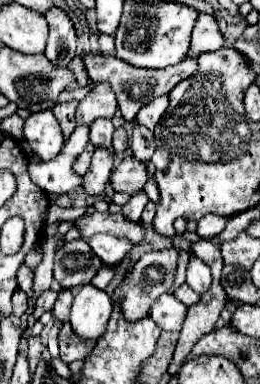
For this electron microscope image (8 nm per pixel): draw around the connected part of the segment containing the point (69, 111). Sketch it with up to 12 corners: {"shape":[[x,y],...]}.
{"shape":[[77,101],[53,107],[65,139],[75,129]]}

